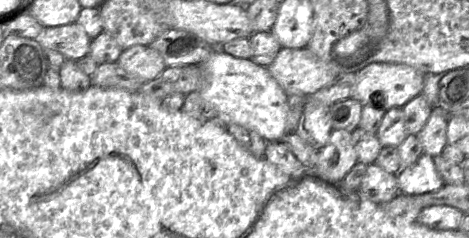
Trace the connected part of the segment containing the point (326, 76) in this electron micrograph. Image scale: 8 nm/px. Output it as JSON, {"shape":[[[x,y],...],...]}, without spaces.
{"shape":[[[281,47],[267,69],[288,96],[310,96],[337,78],[335,73],[306,47]]]}

